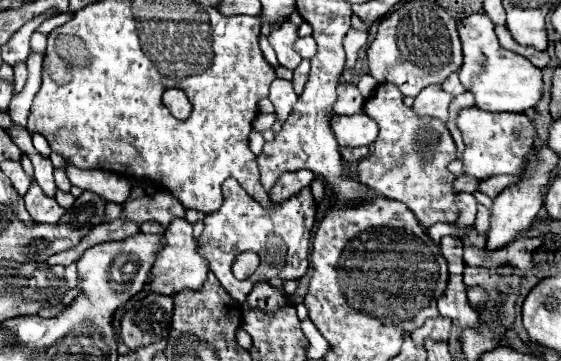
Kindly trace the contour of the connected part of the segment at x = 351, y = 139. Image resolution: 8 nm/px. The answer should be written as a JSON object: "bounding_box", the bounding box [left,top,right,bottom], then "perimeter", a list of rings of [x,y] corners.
{"bounding_box":[330,110,378,148],"perimeter":[[[364,110],[356,112],[352,116],[334,114],[330,124],[332,124],[332,132],[334,132],[340,148],[368,146],[378,136],[378,124]]]}

